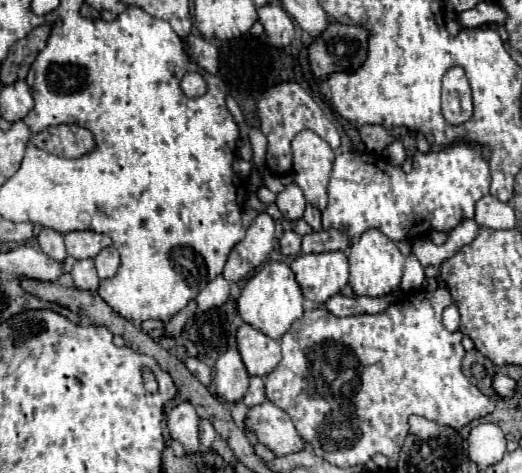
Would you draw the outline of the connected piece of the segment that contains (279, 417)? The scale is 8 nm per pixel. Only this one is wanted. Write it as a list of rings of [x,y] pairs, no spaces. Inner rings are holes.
[[[268,400],[260,406],[250,408],[246,426],[252,430],[254,438],[268,446],[276,456],[284,456],[306,448],[306,442],[298,434],[288,414],[284,414],[284,410],[280,410]]]

